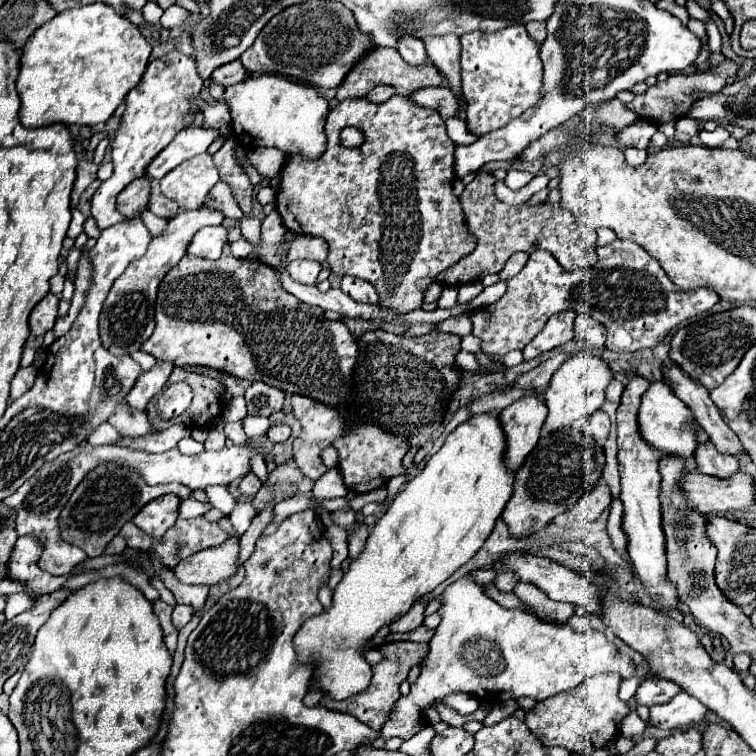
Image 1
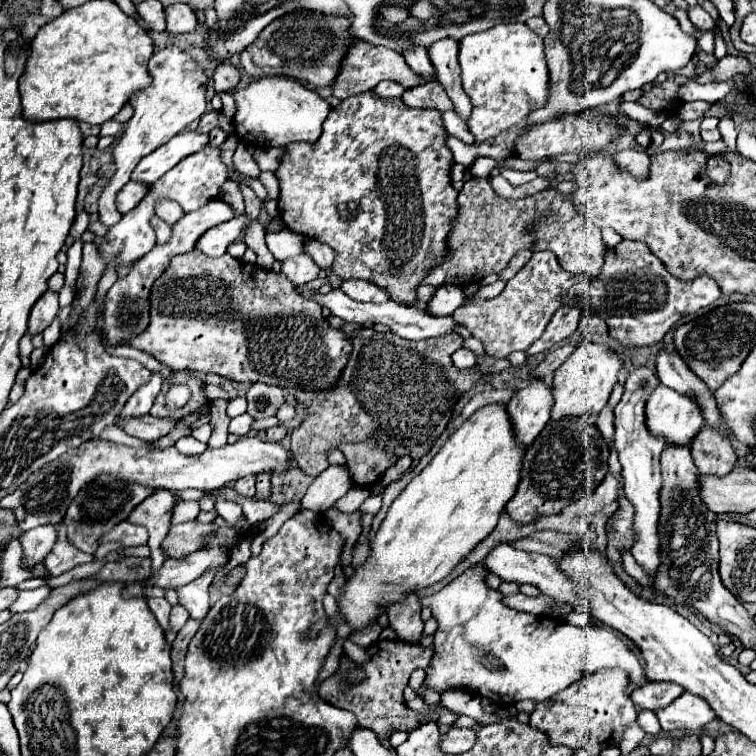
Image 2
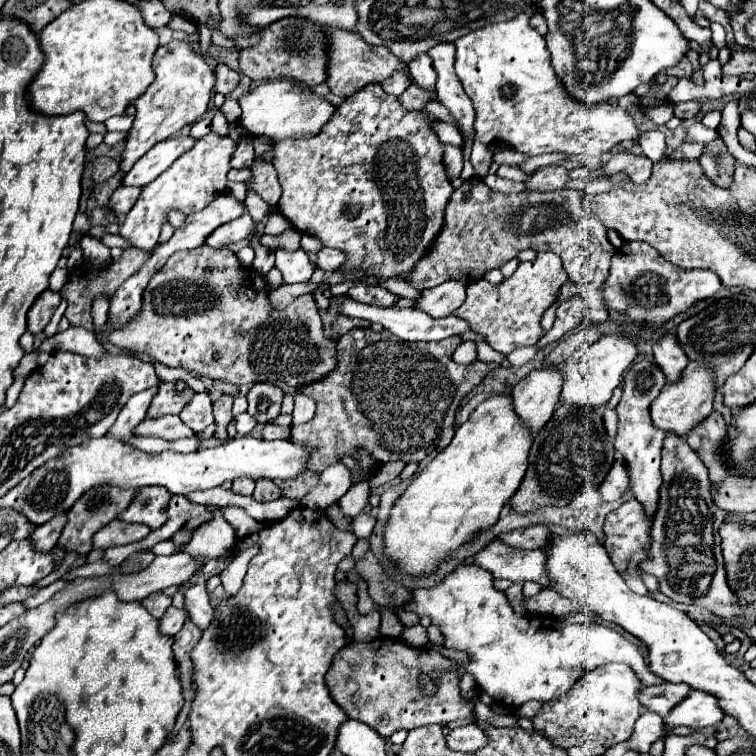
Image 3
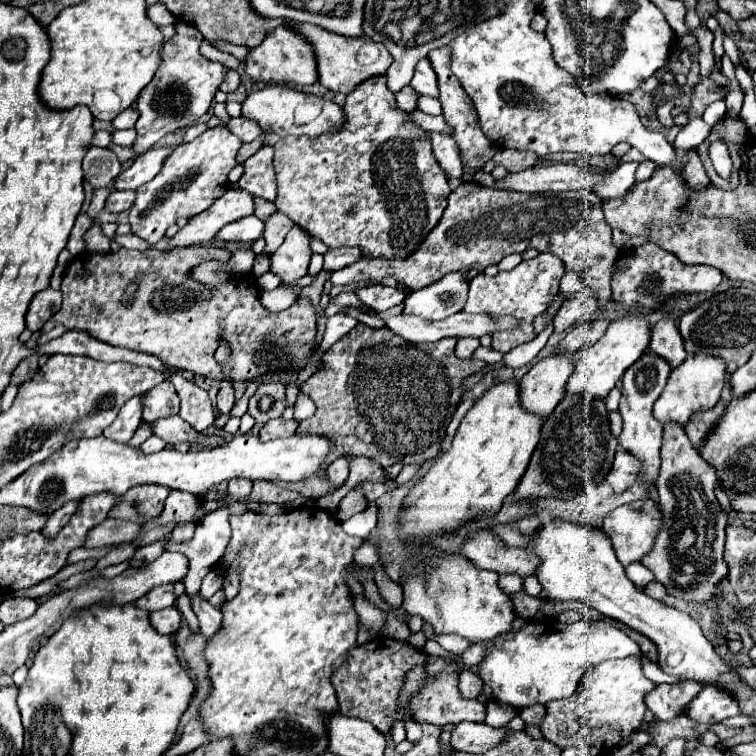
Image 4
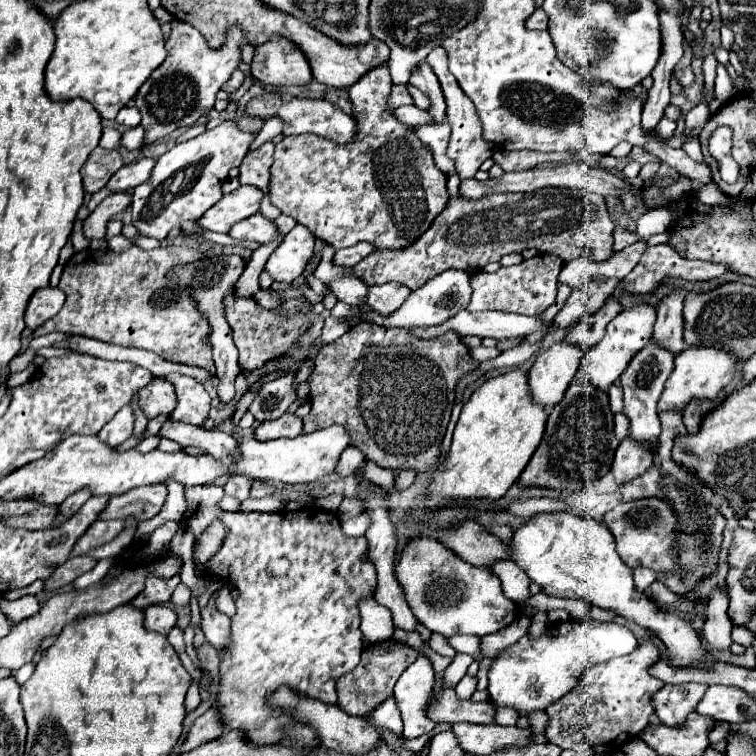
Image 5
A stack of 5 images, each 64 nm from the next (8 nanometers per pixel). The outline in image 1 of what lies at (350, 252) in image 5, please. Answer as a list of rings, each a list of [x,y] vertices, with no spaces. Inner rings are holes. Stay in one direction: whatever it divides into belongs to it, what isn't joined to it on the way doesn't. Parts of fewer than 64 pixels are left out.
[[[294,236],[290,242],[290,250],[288,250],[290,260],[298,260],[298,258],[308,258],[308,260],[318,260],[318,262],[326,262],[328,256],[328,246],[322,238],[318,236]]]

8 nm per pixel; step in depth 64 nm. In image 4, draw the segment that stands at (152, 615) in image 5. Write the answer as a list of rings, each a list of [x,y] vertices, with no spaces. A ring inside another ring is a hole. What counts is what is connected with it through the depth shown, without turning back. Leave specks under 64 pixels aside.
[[[170,606],[166,610],[160,610],[158,614],[150,614],[150,620],[152,620],[152,626],[160,634],[176,634],[178,628],[180,628],[182,616],[174,606]]]

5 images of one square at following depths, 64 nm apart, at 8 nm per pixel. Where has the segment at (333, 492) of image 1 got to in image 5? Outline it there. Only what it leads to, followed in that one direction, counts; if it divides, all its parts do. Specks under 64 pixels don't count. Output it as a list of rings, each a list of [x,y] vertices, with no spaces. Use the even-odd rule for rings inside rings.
[[[348,446],[348,448],[340,454],[334,472],[340,474],[340,476],[350,476],[350,474],[354,474],[354,470],[358,468],[358,464],[360,464],[362,460],[364,460],[364,454],[362,454],[360,450],[354,450],[354,446]]]

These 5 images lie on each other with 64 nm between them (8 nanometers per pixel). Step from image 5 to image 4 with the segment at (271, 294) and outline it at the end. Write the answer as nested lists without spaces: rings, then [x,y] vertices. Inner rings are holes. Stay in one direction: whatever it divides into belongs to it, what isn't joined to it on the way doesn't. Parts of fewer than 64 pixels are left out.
[[[278,286],[276,290],[262,292],[262,294],[260,294],[260,300],[262,300],[262,304],[264,304],[266,310],[270,310],[270,312],[280,312],[280,310],[290,308],[290,306],[296,302],[300,290],[302,290],[302,288]]]

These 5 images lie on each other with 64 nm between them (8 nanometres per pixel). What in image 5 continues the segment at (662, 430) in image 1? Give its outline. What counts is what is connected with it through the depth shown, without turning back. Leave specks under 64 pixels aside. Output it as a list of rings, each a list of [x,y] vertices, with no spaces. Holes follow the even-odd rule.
[[[686,348],[674,362],[674,372],[668,376],[664,392],[658,400],[658,412],[678,410],[682,412],[692,400],[714,400],[718,392],[738,374],[738,362],[734,362],[734,354],[726,354],[714,348]]]

